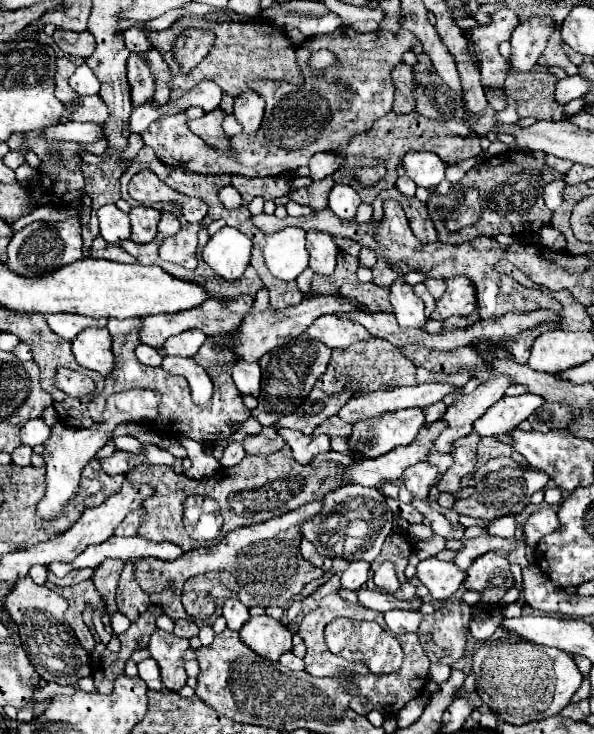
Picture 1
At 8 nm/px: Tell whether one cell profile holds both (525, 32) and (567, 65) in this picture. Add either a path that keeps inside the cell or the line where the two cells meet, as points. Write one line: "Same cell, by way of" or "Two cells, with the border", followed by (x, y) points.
Two cells, with the border (537, 63), (544, 49), (546, 49), (547, 42), (552, 36), (557, 22)

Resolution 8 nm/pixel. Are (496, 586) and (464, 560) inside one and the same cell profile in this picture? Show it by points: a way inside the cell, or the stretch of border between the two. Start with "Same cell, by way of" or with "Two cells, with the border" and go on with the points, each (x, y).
Two cells, with the border (467, 572), (468, 567), (470, 567), (470, 565), (472, 565), (472, 563), (478, 557), (484, 555), (484, 553), (501, 552), (503, 554)

